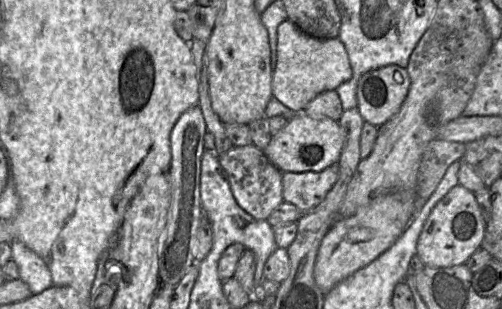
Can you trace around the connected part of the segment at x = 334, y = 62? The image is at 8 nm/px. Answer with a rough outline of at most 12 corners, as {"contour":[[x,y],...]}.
{"contour":[[277,29],[272,98],[296,113],[349,80],[338,37]]}

